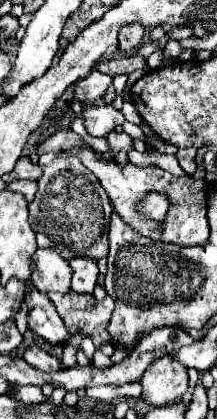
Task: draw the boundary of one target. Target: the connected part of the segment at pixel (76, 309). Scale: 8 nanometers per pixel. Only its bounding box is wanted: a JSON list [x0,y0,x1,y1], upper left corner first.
[49,293,113,347]

